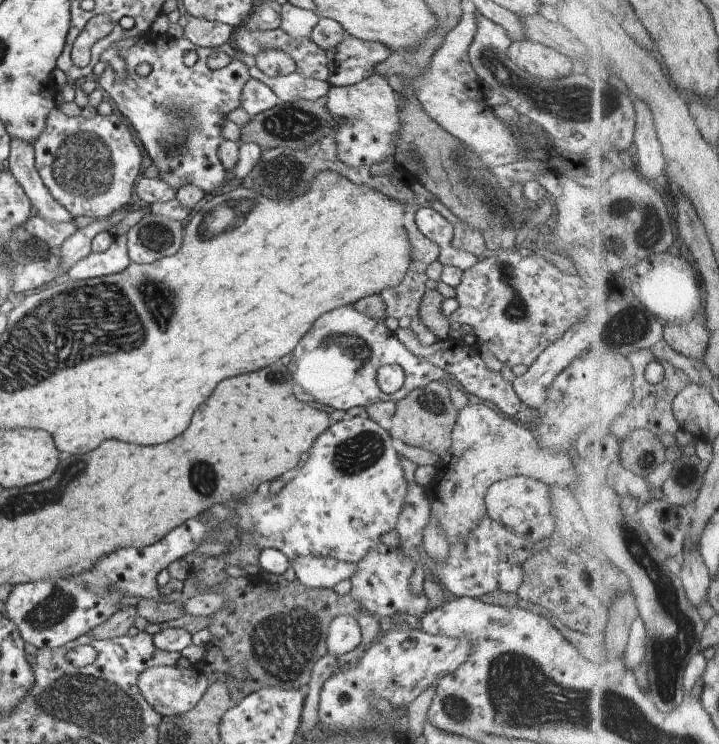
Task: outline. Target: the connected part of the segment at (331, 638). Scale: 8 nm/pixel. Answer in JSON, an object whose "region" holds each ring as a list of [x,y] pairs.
{"region":[[[338,615],[329,624],[327,652],[336,658],[348,654],[360,644],[361,633],[358,621],[351,615]]]}

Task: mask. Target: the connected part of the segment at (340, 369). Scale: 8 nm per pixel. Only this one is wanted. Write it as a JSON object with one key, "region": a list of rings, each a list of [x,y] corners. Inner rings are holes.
{"region":[[[352,305],[340,307],[333,311],[318,317],[318,320],[310,327],[310,330],[298,342],[294,354],[292,354],[292,362],[290,362],[290,372],[294,378],[294,394],[298,400],[312,404],[322,404],[322,406],[330,406],[330,408],[348,410],[354,406],[369,407],[378,401],[399,401],[409,392],[417,388],[424,388],[430,385],[432,381],[440,381],[445,376],[445,372],[435,364],[427,360],[417,357],[410,352],[406,346],[398,340],[394,332],[390,331],[384,321],[380,319],[368,318],[366,314],[358,312]],[[384,365],[398,365],[405,372],[405,381],[403,388],[395,393],[386,394],[380,390],[377,381],[377,372]]]}

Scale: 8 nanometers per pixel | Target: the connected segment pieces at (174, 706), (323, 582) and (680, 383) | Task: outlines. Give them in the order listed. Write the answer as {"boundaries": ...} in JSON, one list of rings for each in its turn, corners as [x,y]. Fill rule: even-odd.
{"boundaries":[[[[155,666],[140,673],[137,682],[142,696],[163,717],[179,717],[194,708],[209,687],[208,678],[198,667]]],[[[299,556],[289,561],[297,579],[306,587],[326,588],[344,579],[355,571],[355,564],[339,561],[334,557]]],[[[628,348],[627,353],[637,370],[637,396],[633,404],[630,405],[630,408],[626,410],[620,418],[617,418],[614,426],[611,427],[611,432],[622,440],[628,438],[630,433],[633,433],[636,429],[648,429],[657,435],[666,434],[666,432],[670,432],[674,435],[676,432],[680,432],[683,426],[681,420],[675,413],[675,402],[678,395],[682,394],[695,380],[688,372],[678,368],[673,362],[658,358],[654,349],[642,349],[641,351],[632,352]],[[656,361],[661,362],[666,368],[666,375],[661,383],[652,384],[652,382],[648,382],[648,378],[646,378],[646,370],[648,370],[648,366],[650,366],[652,362]]]]}

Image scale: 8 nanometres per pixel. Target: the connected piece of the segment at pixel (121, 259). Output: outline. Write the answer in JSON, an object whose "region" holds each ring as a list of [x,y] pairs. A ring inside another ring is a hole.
{"region":[[[114,236],[112,244],[104,252],[91,252],[69,268],[67,273],[74,280],[91,279],[123,271],[130,263],[127,236]]]}

